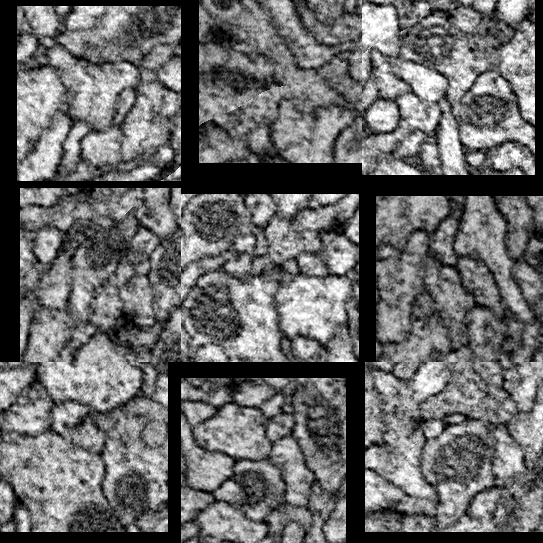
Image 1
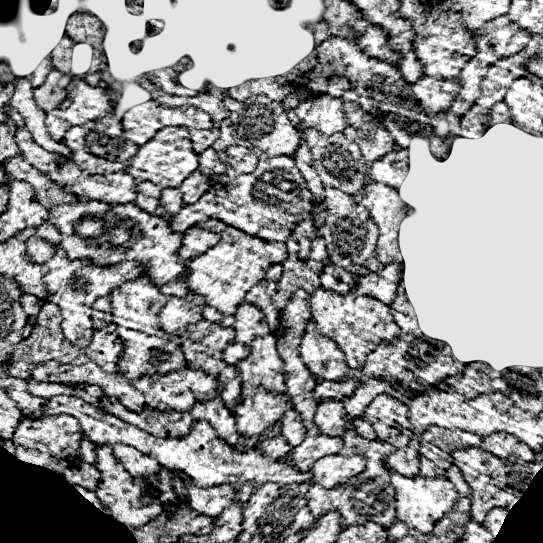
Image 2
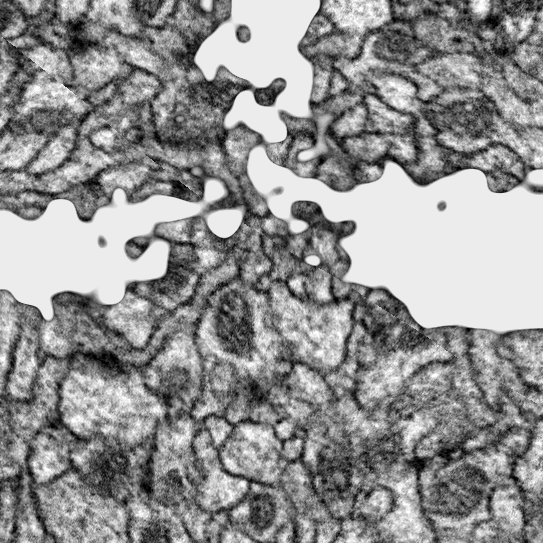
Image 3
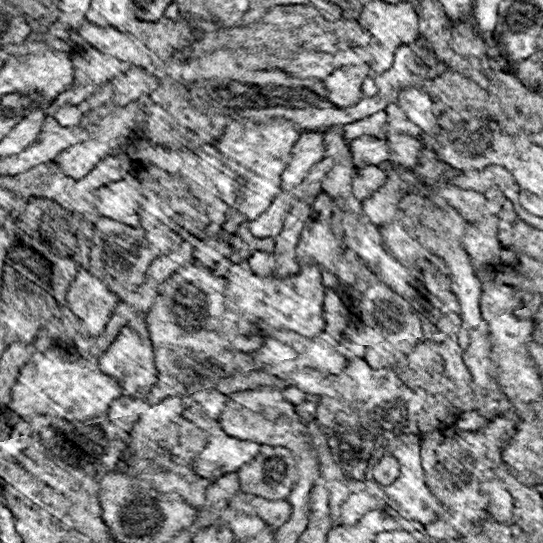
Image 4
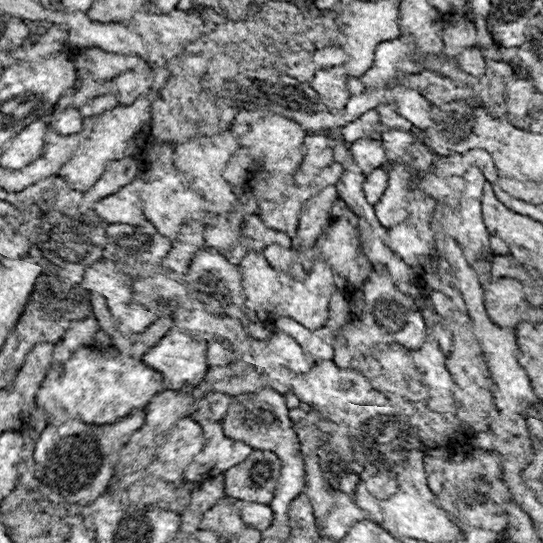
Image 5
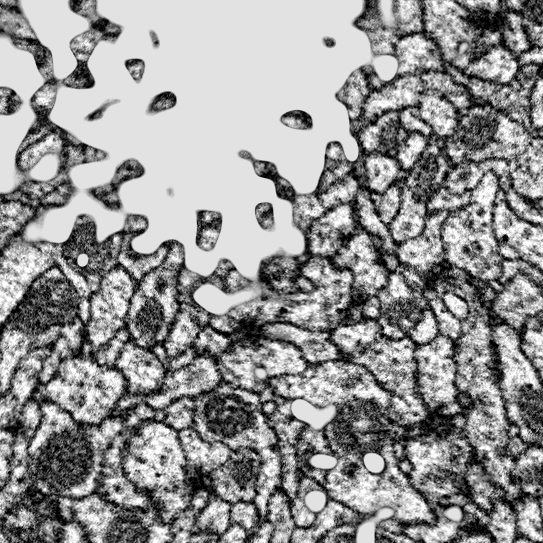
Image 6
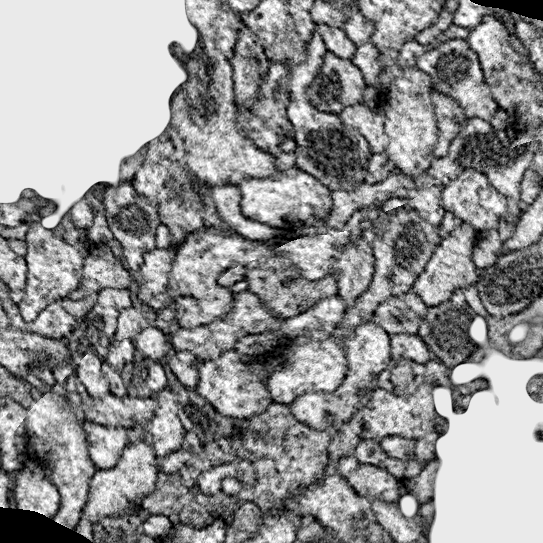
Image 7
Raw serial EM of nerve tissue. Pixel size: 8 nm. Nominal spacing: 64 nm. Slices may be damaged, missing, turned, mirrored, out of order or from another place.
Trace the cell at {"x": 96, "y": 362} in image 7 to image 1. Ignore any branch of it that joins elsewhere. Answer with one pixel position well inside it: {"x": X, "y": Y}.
{"x": 431, "y": 85}

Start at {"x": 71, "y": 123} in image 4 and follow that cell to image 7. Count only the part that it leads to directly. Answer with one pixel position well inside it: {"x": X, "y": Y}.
{"x": 427, "y": 447}

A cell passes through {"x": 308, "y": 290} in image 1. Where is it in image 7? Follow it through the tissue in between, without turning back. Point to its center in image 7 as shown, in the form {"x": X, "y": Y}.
{"x": 199, "y": 259}

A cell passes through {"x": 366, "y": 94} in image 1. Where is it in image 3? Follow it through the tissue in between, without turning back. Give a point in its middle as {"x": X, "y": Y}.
{"x": 339, "y": 85}

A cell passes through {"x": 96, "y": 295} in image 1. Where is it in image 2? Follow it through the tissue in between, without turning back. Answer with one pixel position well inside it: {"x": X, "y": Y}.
{"x": 337, "y": 85}

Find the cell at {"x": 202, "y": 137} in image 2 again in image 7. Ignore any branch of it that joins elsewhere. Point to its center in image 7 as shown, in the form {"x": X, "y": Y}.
{"x": 381, "y": 166}

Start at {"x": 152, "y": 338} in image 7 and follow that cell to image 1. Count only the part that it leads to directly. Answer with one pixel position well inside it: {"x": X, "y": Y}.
{"x": 409, "y": 148}

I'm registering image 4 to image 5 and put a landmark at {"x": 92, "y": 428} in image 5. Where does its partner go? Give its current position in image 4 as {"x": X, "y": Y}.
{"x": 63, "y": 422}

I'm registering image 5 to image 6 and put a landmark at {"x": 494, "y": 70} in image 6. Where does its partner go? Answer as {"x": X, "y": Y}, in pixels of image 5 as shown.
{"x": 464, "y": 69}

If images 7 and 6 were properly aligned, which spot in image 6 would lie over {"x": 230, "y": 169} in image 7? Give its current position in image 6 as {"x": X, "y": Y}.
{"x": 315, "y": 377}

